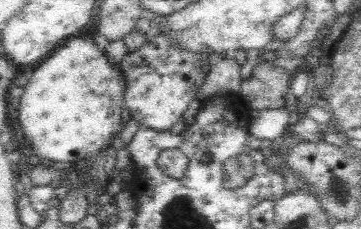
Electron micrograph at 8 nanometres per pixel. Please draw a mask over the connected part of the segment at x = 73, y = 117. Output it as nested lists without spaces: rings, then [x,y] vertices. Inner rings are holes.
[[[87,34],[68,39],[28,77],[29,81],[22,87],[17,119],[22,130],[22,138],[30,144],[36,157],[51,160],[52,163],[84,160],[90,152],[100,151],[111,143],[114,134],[121,128],[121,122],[124,122],[127,116],[124,109],[121,70],[115,70],[110,66],[105,56],[98,52],[95,41]]]

